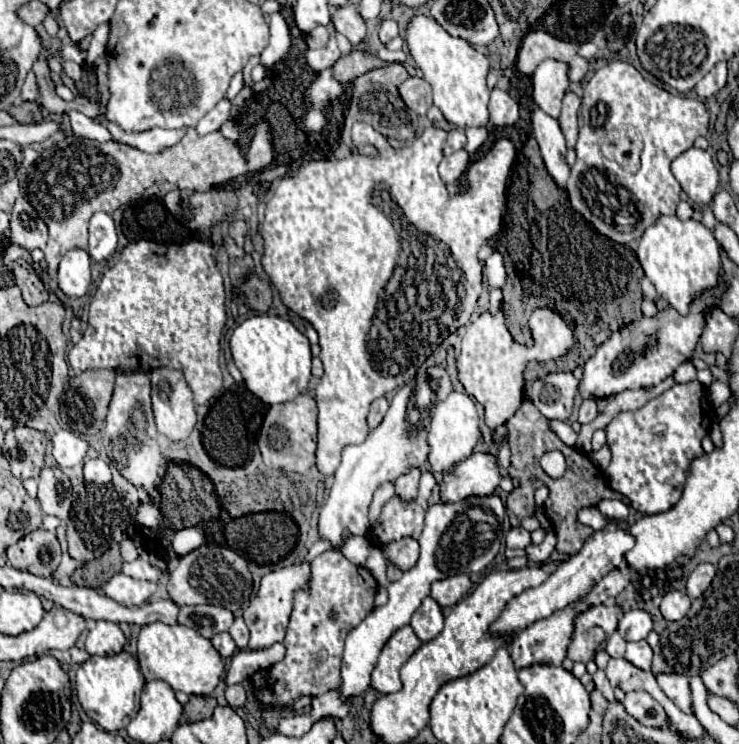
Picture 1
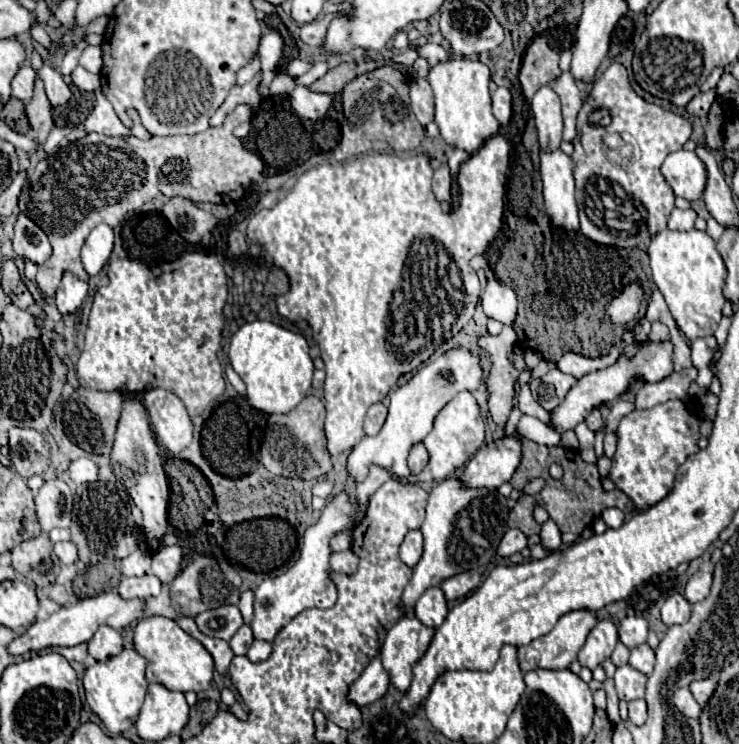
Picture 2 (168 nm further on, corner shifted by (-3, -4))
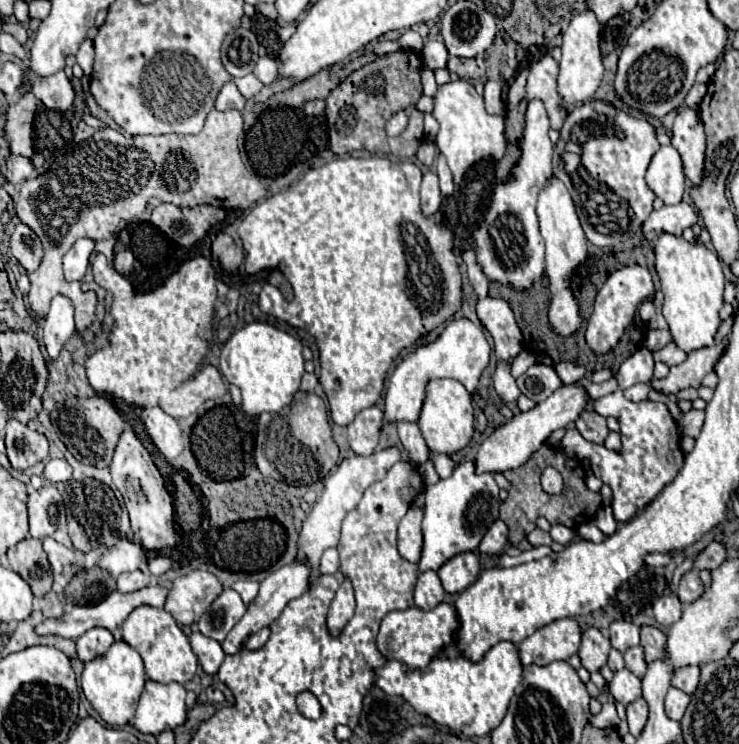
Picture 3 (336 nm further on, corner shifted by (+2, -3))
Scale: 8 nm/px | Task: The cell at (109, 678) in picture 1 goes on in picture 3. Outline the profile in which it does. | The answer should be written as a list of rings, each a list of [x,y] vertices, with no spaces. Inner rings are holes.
[[[115,641],[105,655],[85,663],[85,669],[81,675],[81,689],[87,701],[101,715],[101,719],[111,727],[127,725],[133,719],[139,695],[143,691],[143,683],[145,683],[143,659],[125,641]]]

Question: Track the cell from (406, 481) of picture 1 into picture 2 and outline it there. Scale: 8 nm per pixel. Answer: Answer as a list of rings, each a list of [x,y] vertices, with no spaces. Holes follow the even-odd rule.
[[[422,442],[414,444],[412,450],[410,450],[410,456],[408,456],[408,466],[412,470],[412,474],[420,474],[424,470],[424,466],[428,464],[428,450]]]

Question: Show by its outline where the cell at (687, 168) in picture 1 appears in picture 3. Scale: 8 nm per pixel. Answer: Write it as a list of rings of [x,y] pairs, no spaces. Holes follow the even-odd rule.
[[[661,147],[647,169],[645,181],[665,205],[681,203],[687,185],[679,151],[675,147]]]

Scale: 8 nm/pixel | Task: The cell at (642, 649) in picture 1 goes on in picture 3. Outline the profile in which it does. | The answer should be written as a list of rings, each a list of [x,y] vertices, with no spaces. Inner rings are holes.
[[[641,645],[631,647],[631,649],[627,649],[623,655],[625,655],[625,667],[641,679],[641,677],[645,675],[645,671],[647,671],[647,663],[645,663],[643,647],[641,647]]]

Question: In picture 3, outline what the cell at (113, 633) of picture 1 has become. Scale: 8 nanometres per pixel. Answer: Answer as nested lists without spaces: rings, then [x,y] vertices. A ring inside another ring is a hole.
[[[95,627],[89,629],[85,635],[77,639],[77,657],[87,663],[93,661],[95,657],[101,657],[111,645],[113,645],[113,635],[105,627]]]

